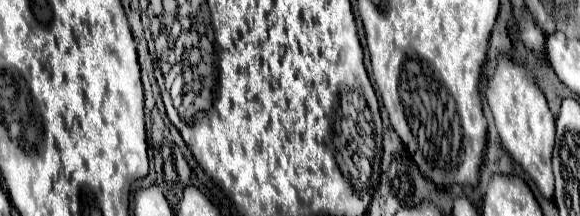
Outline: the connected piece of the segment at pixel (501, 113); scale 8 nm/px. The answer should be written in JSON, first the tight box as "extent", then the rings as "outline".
{"extent":[487,57,555,197],"outline":[[[501,57],[495,69],[495,75],[489,81],[487,101],[497,125],[497,133],[501,137],[501,145],[513,157],[515,163],[523,167],[523,171],[535,181],[537,189],[543,197],[553,197],[553,171],[551,171],[551,151],[555,141],[555,117],[551,115],[545,95],[537,87],[537,83],[527,75],[521,63],[511,61],[509,57]]]}

